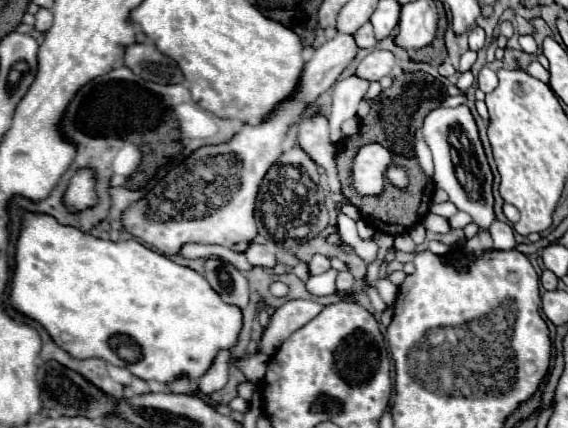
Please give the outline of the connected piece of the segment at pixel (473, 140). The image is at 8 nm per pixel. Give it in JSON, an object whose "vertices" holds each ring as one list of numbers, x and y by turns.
{"vertices":[[466,105,454,107,454,109,444,109,438,107,430,111,424,119,422,125,422,135,426,145,432,151,434,159,434,185,444,189,448,193,448,199,464,213,472,217,472,221,480,227,480,233,474,235,472,239,466,239,464,245,458,249,450,249,448,255,458,255,454,261,448,259,450,265,458,269,468,269,474,259,478,259,482,253,492,249,492,239,488,237,488,225,494,221,494,211,492,211,492,171,486,161,476,123,472,119,472,113]]}

